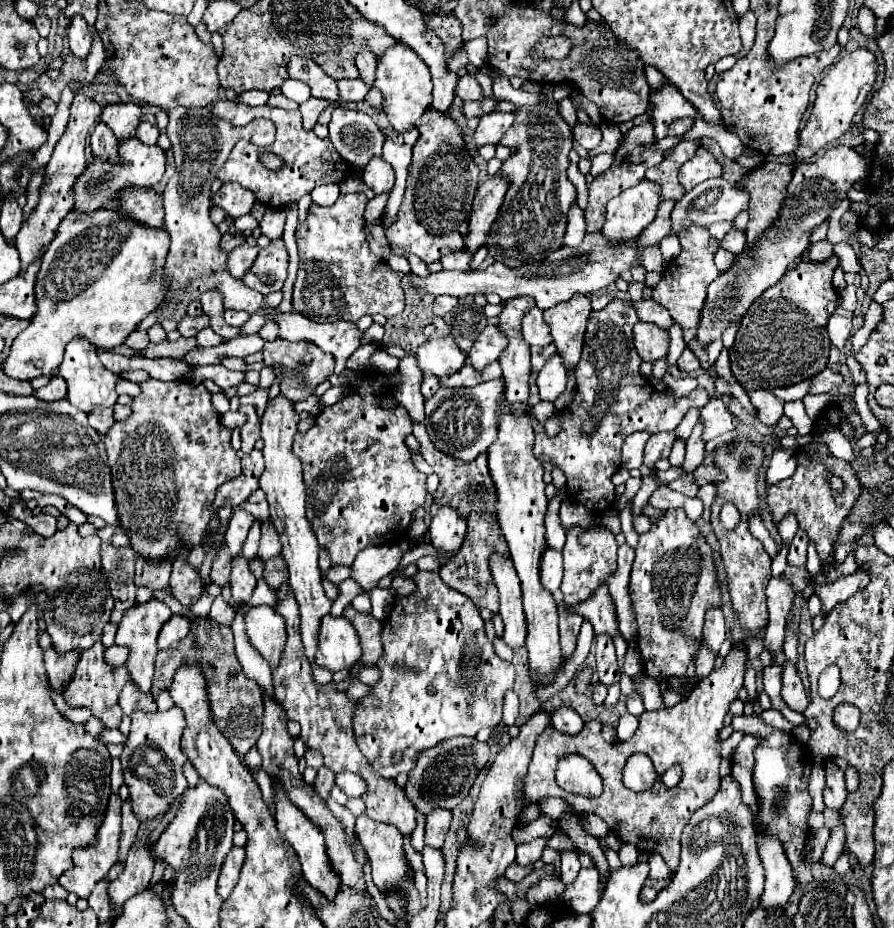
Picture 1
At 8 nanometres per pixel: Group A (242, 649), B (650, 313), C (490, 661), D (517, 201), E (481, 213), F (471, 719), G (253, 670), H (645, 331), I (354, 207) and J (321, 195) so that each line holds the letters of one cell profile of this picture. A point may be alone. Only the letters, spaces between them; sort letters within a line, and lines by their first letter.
A G
B
C F
D
E
H
I
J

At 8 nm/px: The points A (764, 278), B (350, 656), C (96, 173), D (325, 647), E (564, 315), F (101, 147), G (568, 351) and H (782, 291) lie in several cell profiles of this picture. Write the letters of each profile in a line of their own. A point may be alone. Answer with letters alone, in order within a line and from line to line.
A
B D
C
E G
F
H

